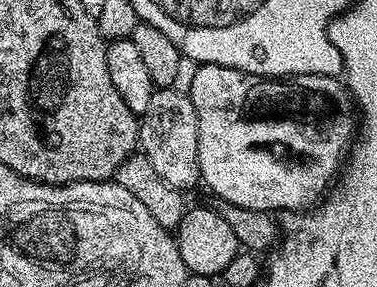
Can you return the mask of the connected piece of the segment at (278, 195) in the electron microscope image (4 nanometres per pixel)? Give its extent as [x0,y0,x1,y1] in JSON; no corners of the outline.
[189,63,357,213]

